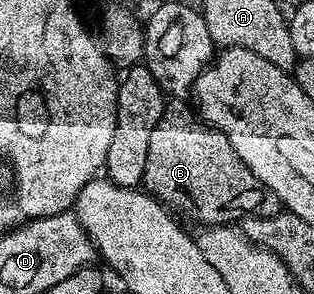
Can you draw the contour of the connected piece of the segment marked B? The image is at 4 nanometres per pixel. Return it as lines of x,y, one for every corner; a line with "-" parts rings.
171,100
163,107
161,120
157,120
157,128
153,128
153,137
149,139
149,156
145,160
145,176
142,180
146,193
159,199
172,211
180,210
185,217
200,222
198,225
203,228
235,224
252,214
280,213
281,203
278,196
267,189
265,184
261,184
261,180
257,180
253,172
249,172
241,156
233,152
233,144
229,144
226,136
200,120
196,111
188,106
183,100

